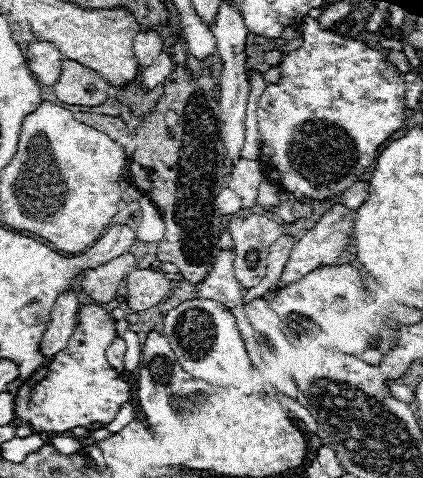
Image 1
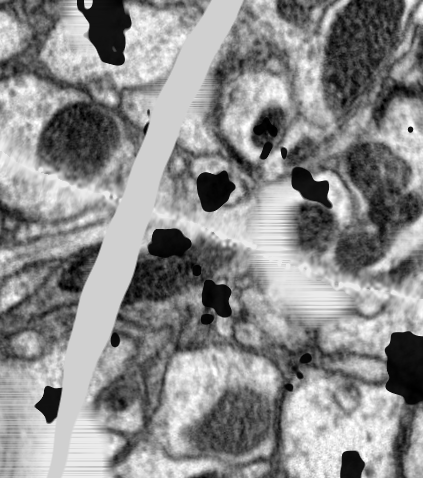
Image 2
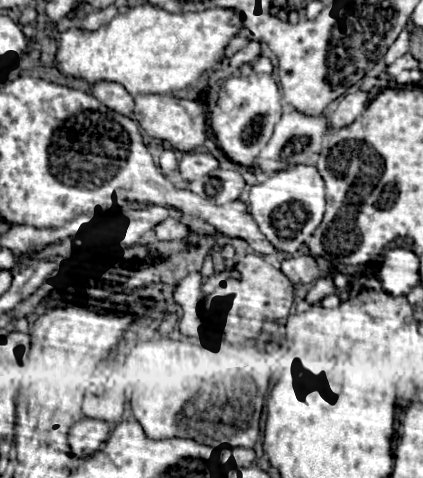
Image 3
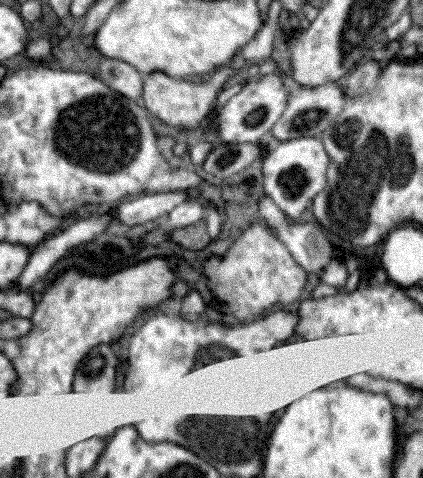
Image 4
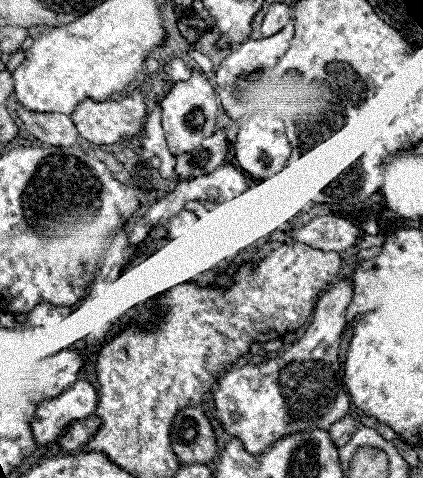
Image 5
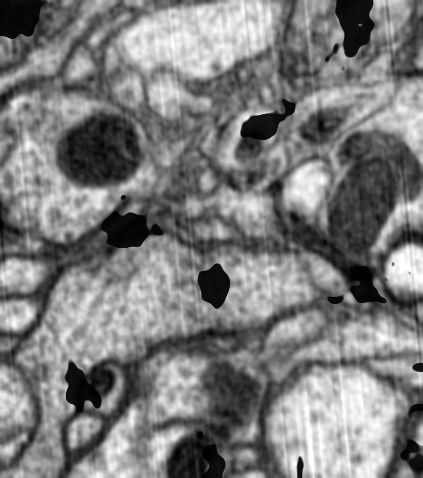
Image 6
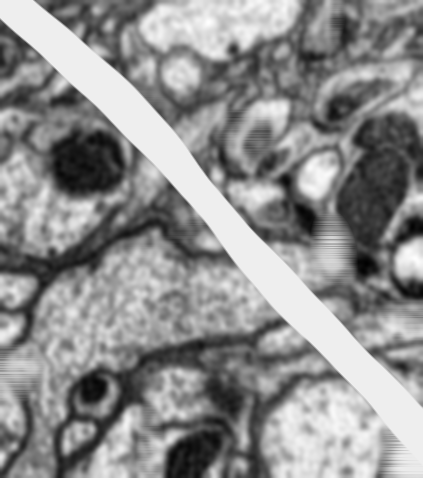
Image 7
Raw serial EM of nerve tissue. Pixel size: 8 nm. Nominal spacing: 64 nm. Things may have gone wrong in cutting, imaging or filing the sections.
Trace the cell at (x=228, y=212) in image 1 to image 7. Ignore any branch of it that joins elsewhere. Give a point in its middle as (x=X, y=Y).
(x=207, y=239)

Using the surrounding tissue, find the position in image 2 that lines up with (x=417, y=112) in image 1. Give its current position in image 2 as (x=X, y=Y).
(x=17, y=63)

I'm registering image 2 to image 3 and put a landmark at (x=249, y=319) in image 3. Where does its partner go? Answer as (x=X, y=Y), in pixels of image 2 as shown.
(x=274, y=323)

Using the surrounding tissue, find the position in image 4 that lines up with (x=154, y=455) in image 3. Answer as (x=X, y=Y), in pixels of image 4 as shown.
(x=145, y=463)

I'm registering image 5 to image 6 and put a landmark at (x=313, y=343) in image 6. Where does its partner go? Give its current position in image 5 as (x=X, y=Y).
(x=359, y=298)

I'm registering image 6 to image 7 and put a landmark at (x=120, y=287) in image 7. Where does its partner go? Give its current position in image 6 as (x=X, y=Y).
(x=135, y=273)

